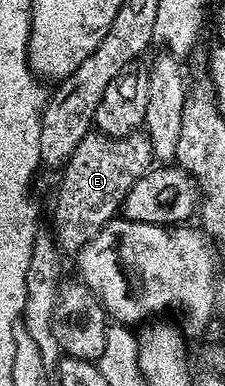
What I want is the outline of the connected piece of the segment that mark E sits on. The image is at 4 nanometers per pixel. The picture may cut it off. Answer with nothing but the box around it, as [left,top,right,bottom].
[53,132,152,252]

